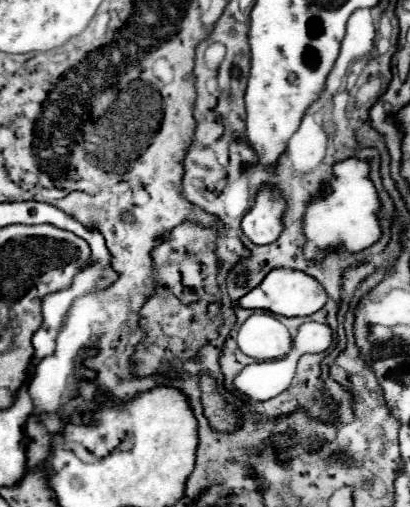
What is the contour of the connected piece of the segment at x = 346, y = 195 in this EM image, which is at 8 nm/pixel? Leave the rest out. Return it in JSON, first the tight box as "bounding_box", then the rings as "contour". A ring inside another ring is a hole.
{"bounding_box":[305,160,381,258],"contour":[[[343,160],[333,166],[333,178],[327,182],[329,196],[327,198],[313,198],[305,210],[305,256],[307,258],[321,258],[323,252],[331,246],[345,244],[351,252],[359,252],[371,246],[381,230],[375,216],[377,198],[373,182],[367,178],[369,166],[363,160]]]}

